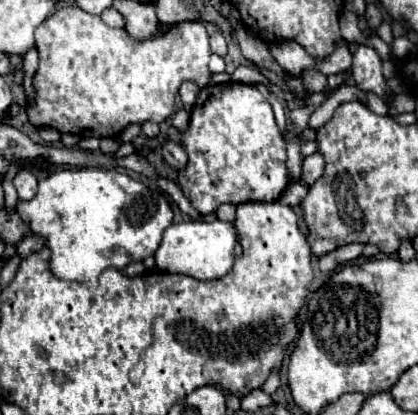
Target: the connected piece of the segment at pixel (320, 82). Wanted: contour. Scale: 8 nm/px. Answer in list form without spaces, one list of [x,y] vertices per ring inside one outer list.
[[[307,69],[303,71],[301,75],[301,81],[303,81],[303,87],[307,89],[307,93],[321,93],[325,91],[327,87],[327,75],[323,75],[321,71],[315,71],[315,69]]]

